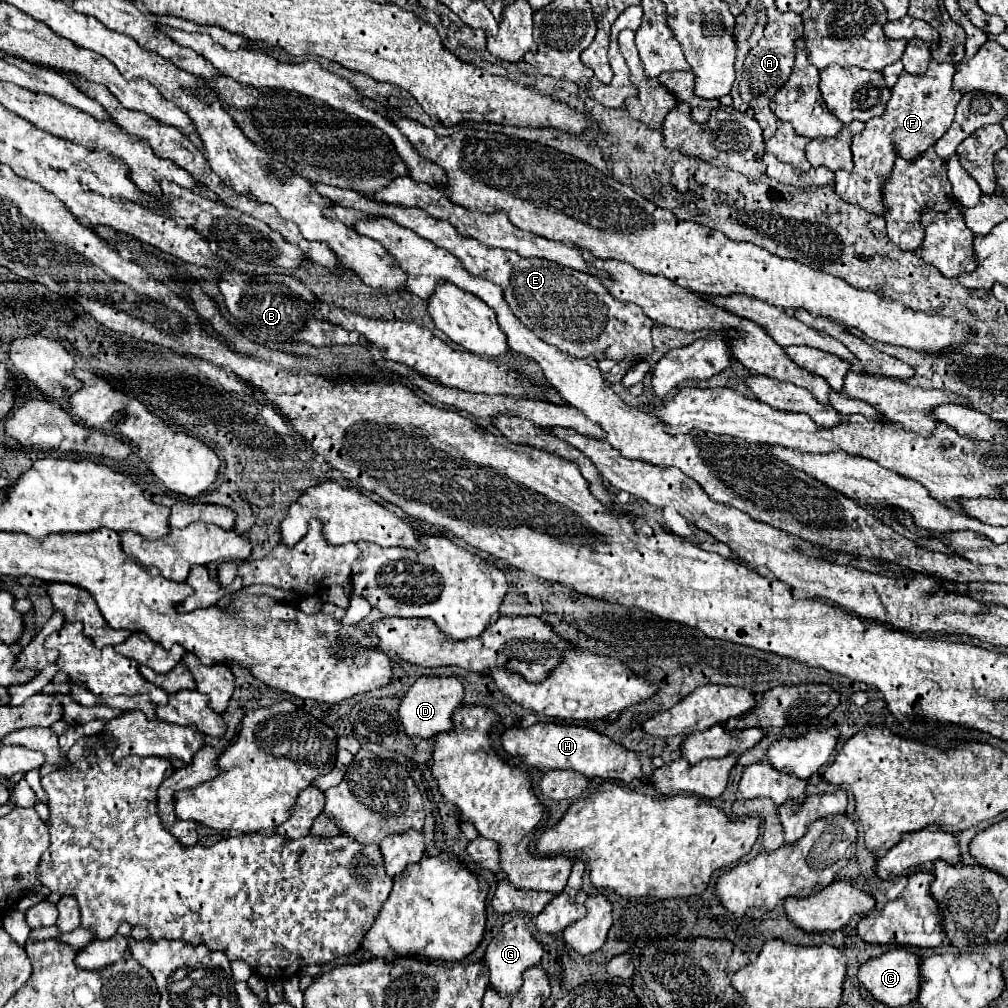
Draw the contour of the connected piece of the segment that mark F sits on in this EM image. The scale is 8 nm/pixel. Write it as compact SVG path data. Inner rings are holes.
M931 60L925 74L909 74L901 72L899 82L891 88L891 98L887 102L887 110L879 118L871 118L865 122L863 132L855 134L851 150L855 168L851 172L837 170L835 172L835 192L851 204L861 206L863 210L883 216L883 198L881 188L891 174L895 154L903 158L915 158L919 152L933 146L951 126L955 118L955 106L961 96L959 90L953 88L955 64ZM897 144L897 148L893 146Z

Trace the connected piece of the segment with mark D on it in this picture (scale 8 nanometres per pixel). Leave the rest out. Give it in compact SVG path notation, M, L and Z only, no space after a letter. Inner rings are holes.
M421 676L405 694L399 706L399 716L405 726L405 732L409 736L421 736L421 738L431 738L437 736L439 732L447 732L453 728L451 714L457 706L463 702L463 684L449 676L449 678L431 678L431 676Z

